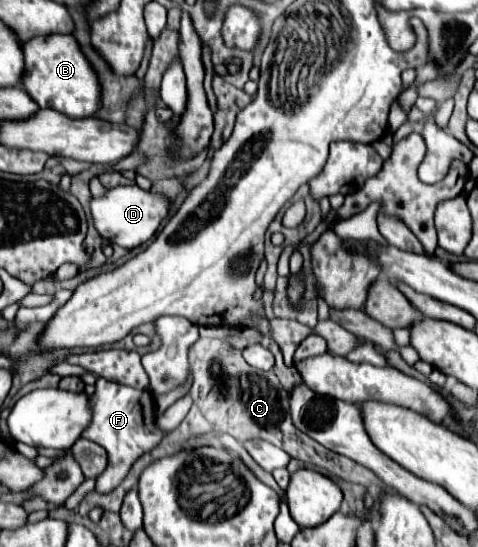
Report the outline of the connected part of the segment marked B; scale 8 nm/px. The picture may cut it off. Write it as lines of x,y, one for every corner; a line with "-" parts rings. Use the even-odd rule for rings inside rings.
51,34
51,38
31,38
23,44
25,76
23,88
39,102
39,108
53,108
71,118
93,116
103,106
103,90
97,72
71,34

